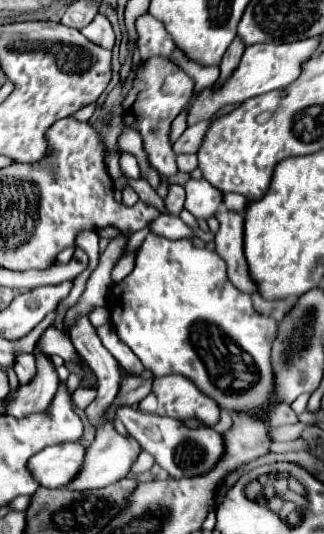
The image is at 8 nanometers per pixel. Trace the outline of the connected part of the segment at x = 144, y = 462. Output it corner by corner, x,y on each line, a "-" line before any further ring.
140,452
140,456
138,456
138,464
134,464
132,474
146,472
146,470
150,470
150,468
152,468
152,464
154,464
154,458
152,458
148,452

